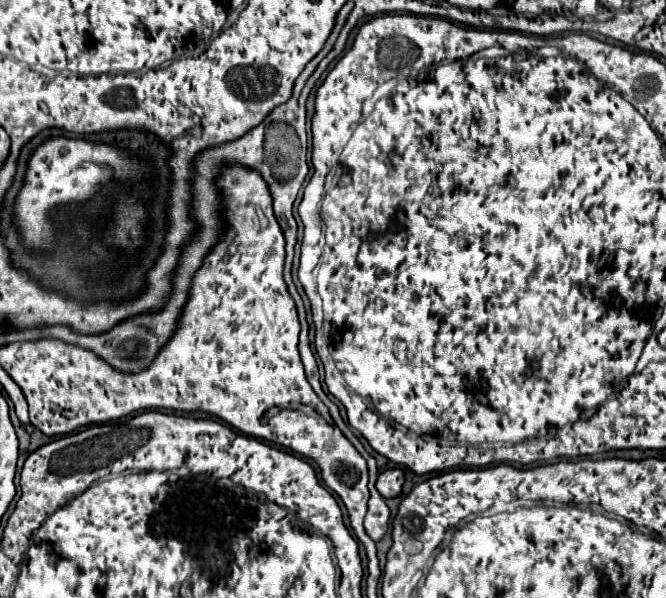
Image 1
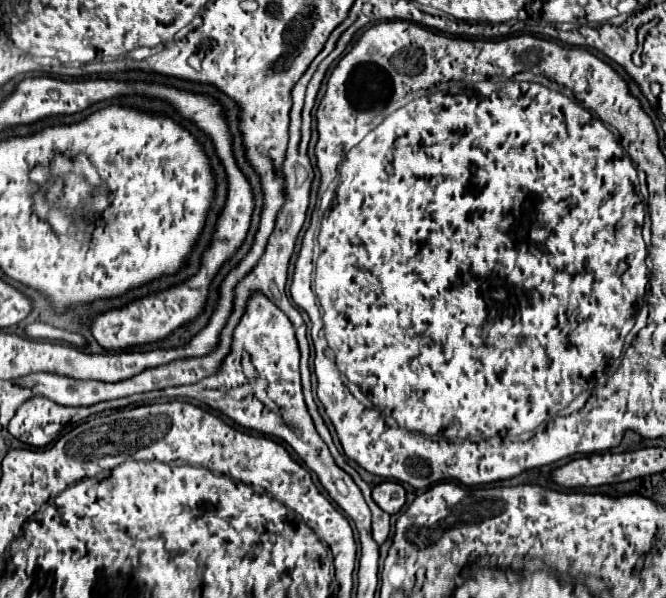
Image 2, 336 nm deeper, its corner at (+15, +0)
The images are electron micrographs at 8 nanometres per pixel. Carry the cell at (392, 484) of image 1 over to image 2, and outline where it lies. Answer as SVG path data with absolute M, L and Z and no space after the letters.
M383 481L373 487L373 501L389 515L399 513L405 505L405 489L395 481Z

